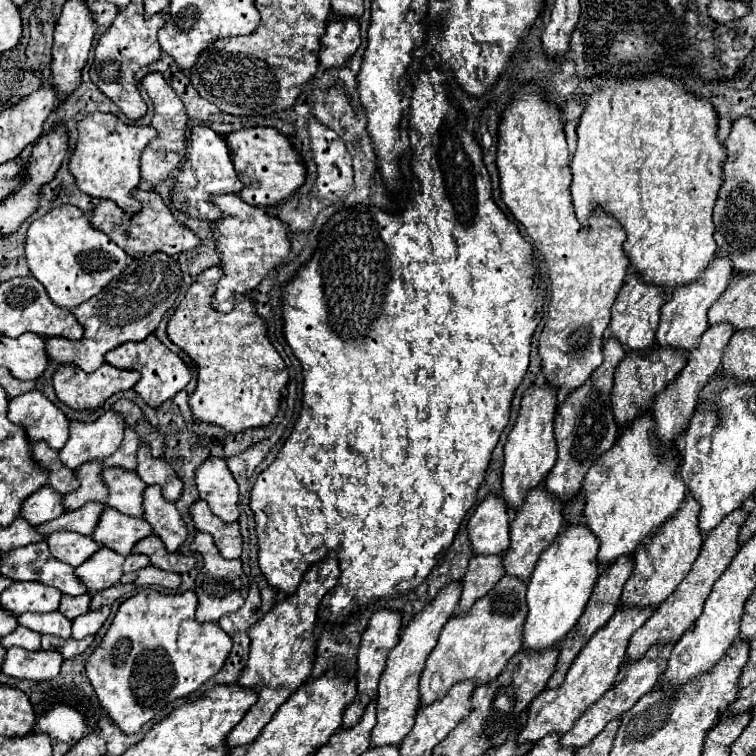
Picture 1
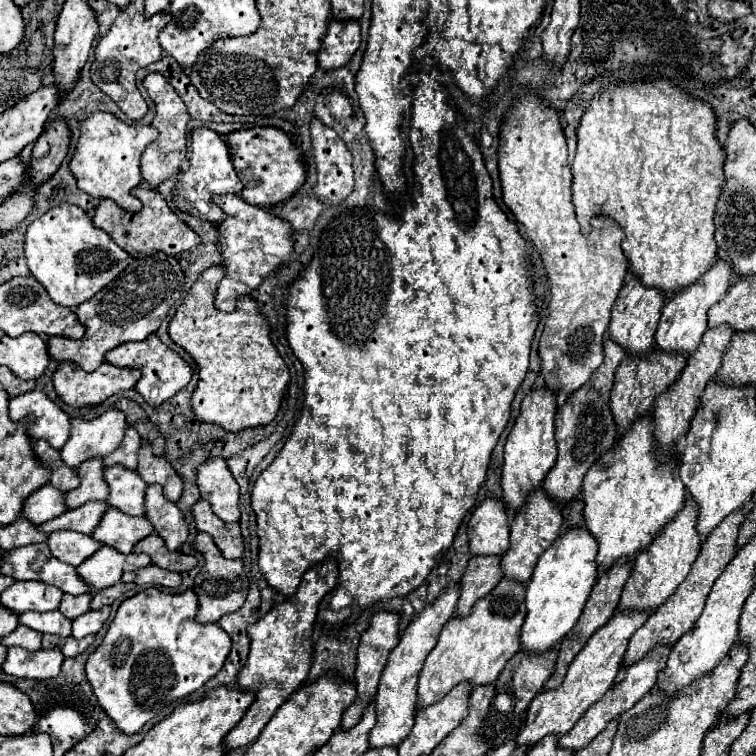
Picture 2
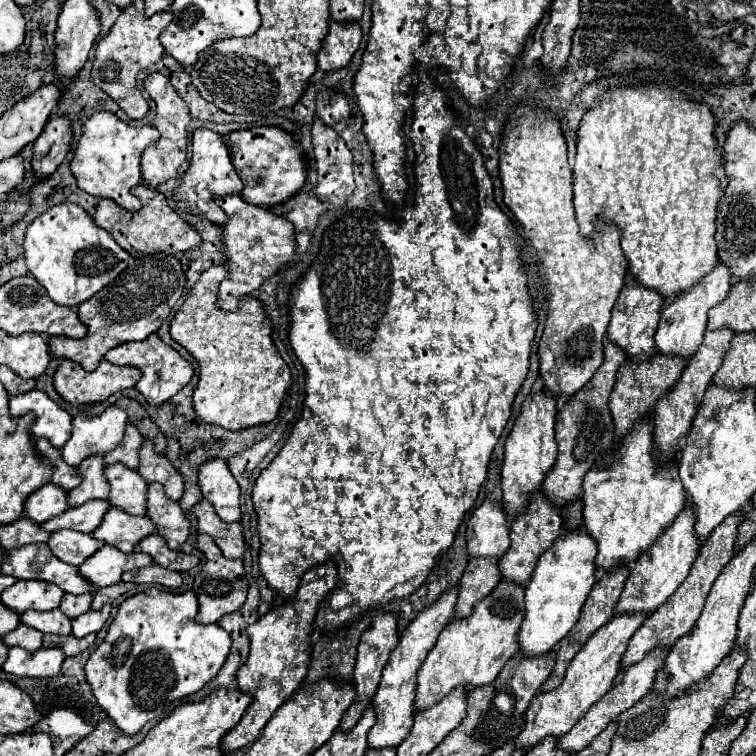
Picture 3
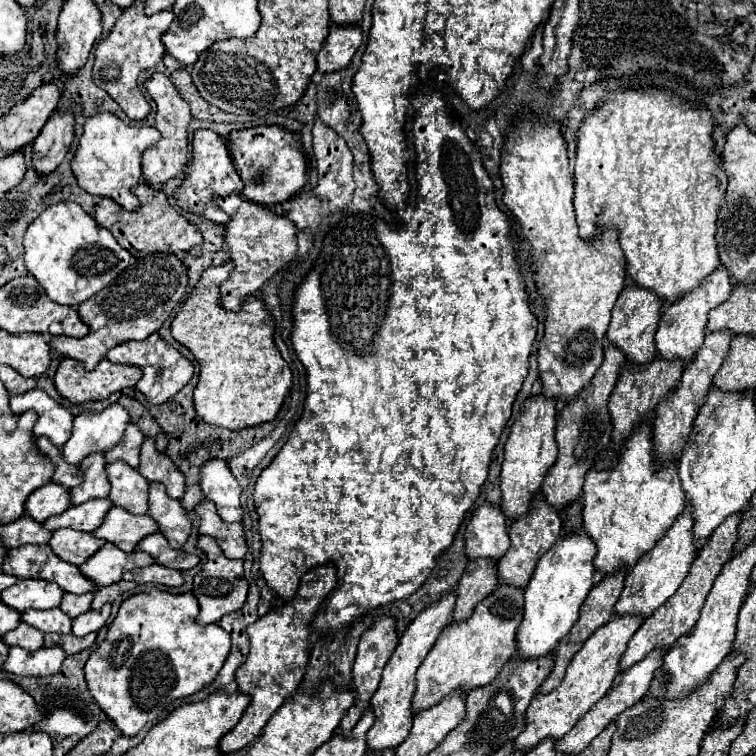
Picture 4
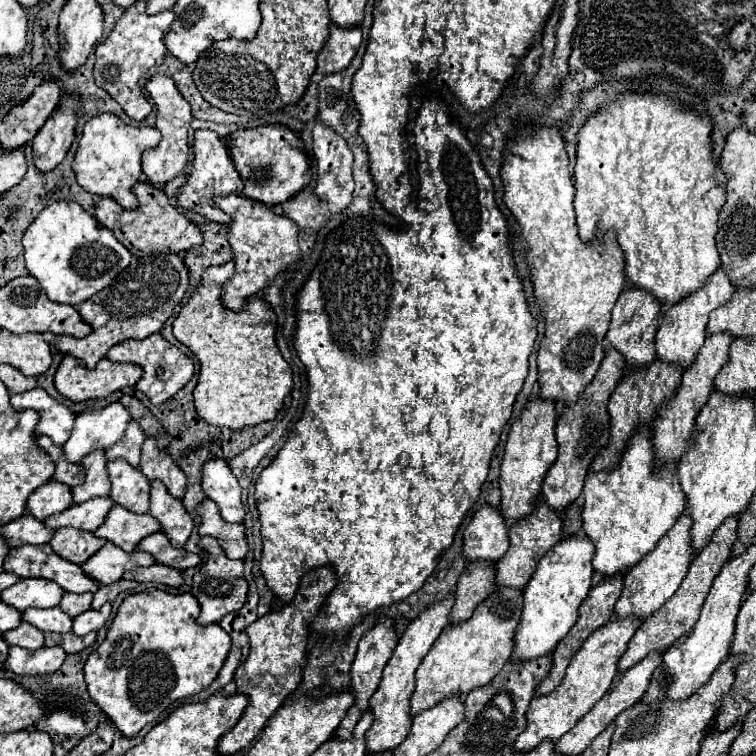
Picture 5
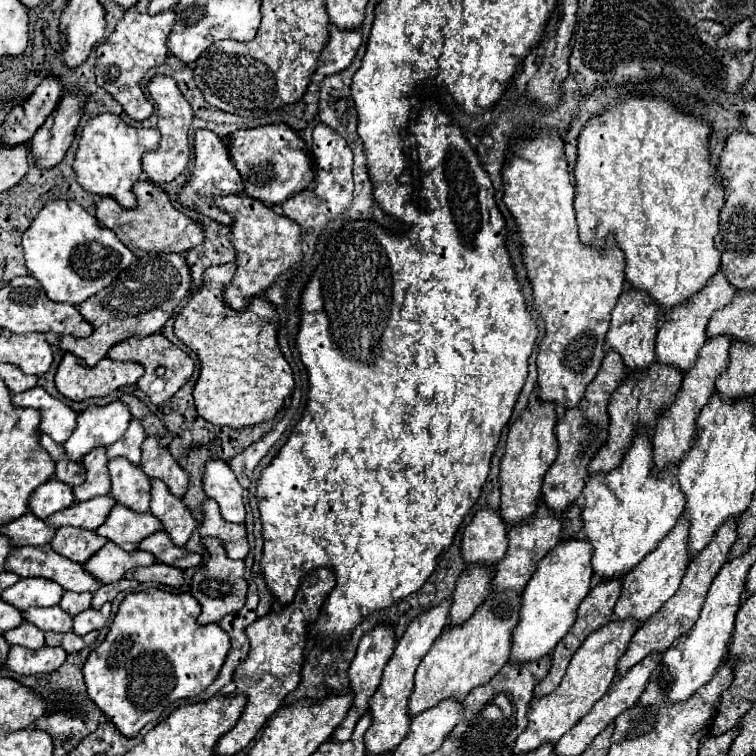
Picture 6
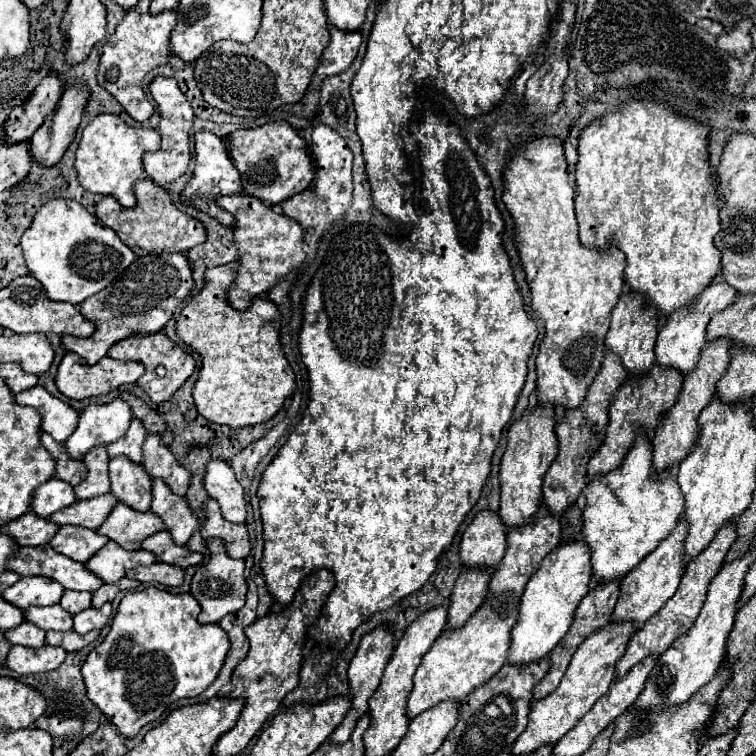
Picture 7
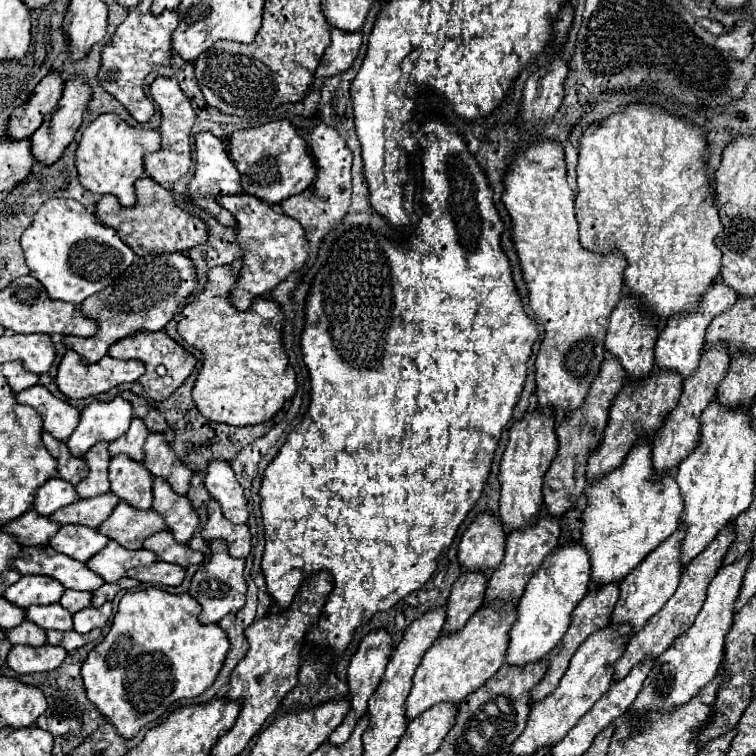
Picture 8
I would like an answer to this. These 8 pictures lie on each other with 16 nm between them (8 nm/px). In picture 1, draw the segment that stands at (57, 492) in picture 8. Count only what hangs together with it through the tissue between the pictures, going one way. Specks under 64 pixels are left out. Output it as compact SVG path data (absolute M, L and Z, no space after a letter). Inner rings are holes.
M46 484L44 488L36 490L32 496L28 496L24 500L20 516L26 518L34 526L54 520L56 516L60 516L64 512L62 498L64 496L56 496L56 492L52 492L52 488L48 488L48 484Z

